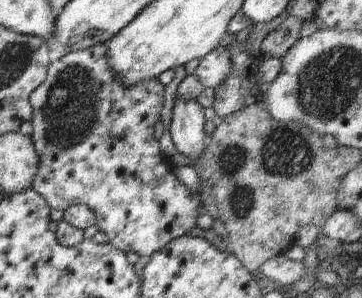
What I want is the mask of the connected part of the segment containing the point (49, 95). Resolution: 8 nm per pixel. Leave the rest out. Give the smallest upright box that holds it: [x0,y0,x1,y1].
[30,43,201,256]

